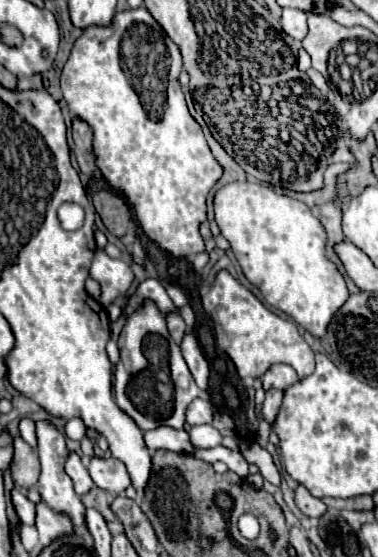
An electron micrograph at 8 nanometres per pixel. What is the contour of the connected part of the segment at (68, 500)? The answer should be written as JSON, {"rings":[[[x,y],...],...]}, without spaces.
{"rings":[[[37,421],[37,441],[39,441],[37,451],[39,451],[39,461],[41,461],[41,477],[37,481],[37,489],[43,497],[43,501],[51,509],[71,515],[75,525],[83,525],[85,523],[85,515],[83,515],[85,507],[83,507],[81,499],[75,495],[73,483],[71,483],[71,479],[69,479],[69,475],[65,473],[65,467],[63,467],[63,463],[67,461],[67,455],[69,455],[67,447],[65,447],[65,435],[59,433],[49,421]]]}

